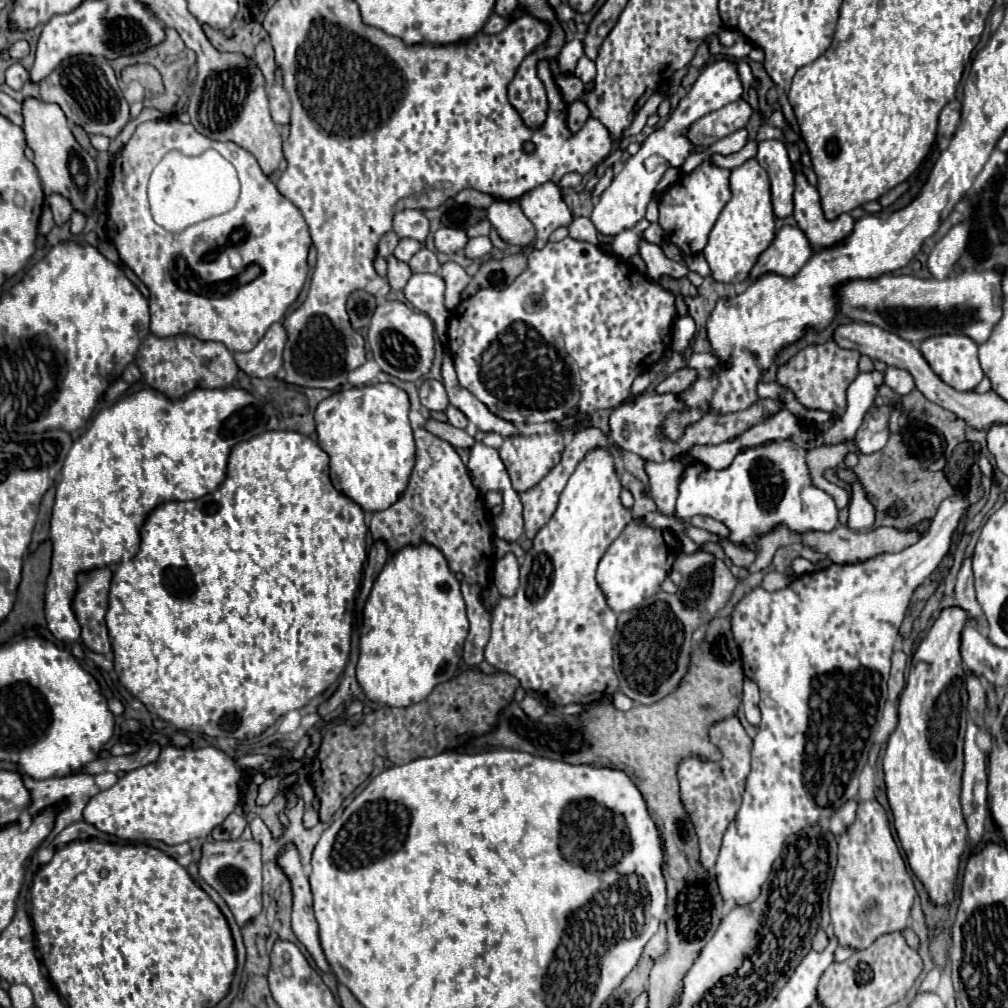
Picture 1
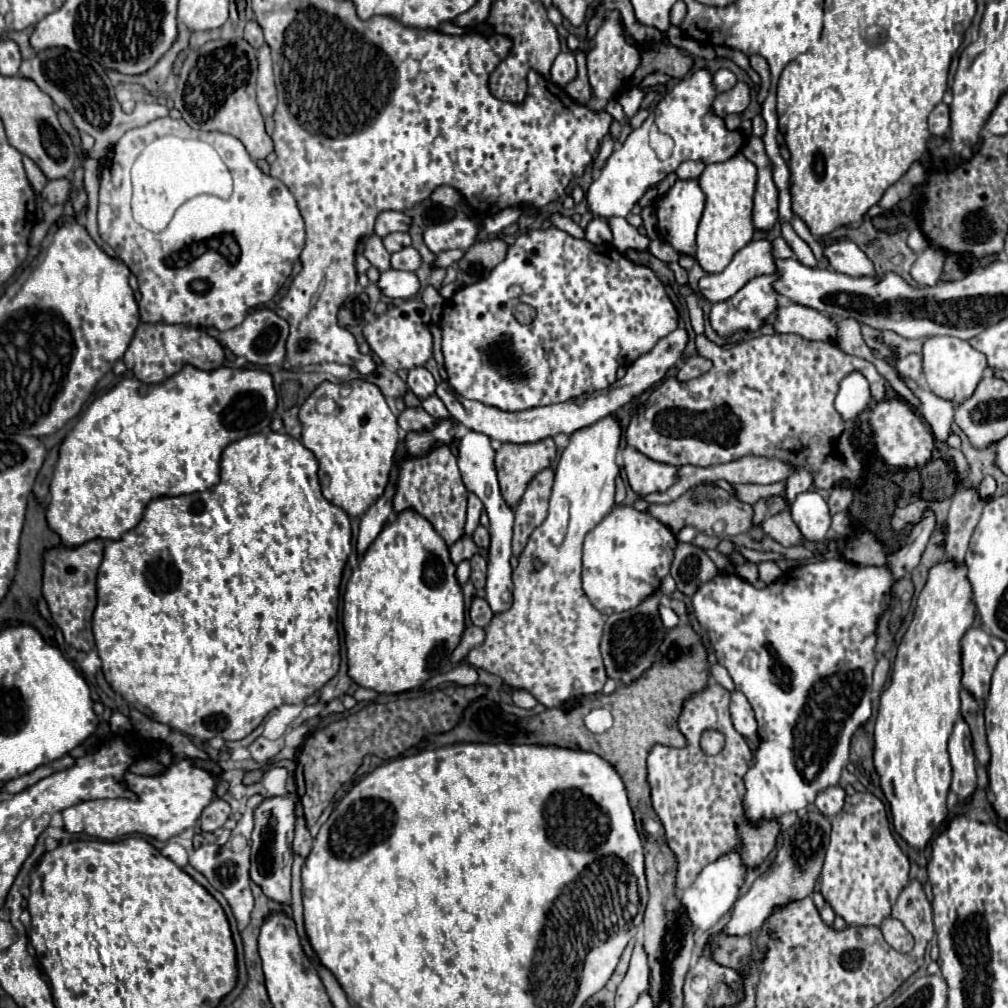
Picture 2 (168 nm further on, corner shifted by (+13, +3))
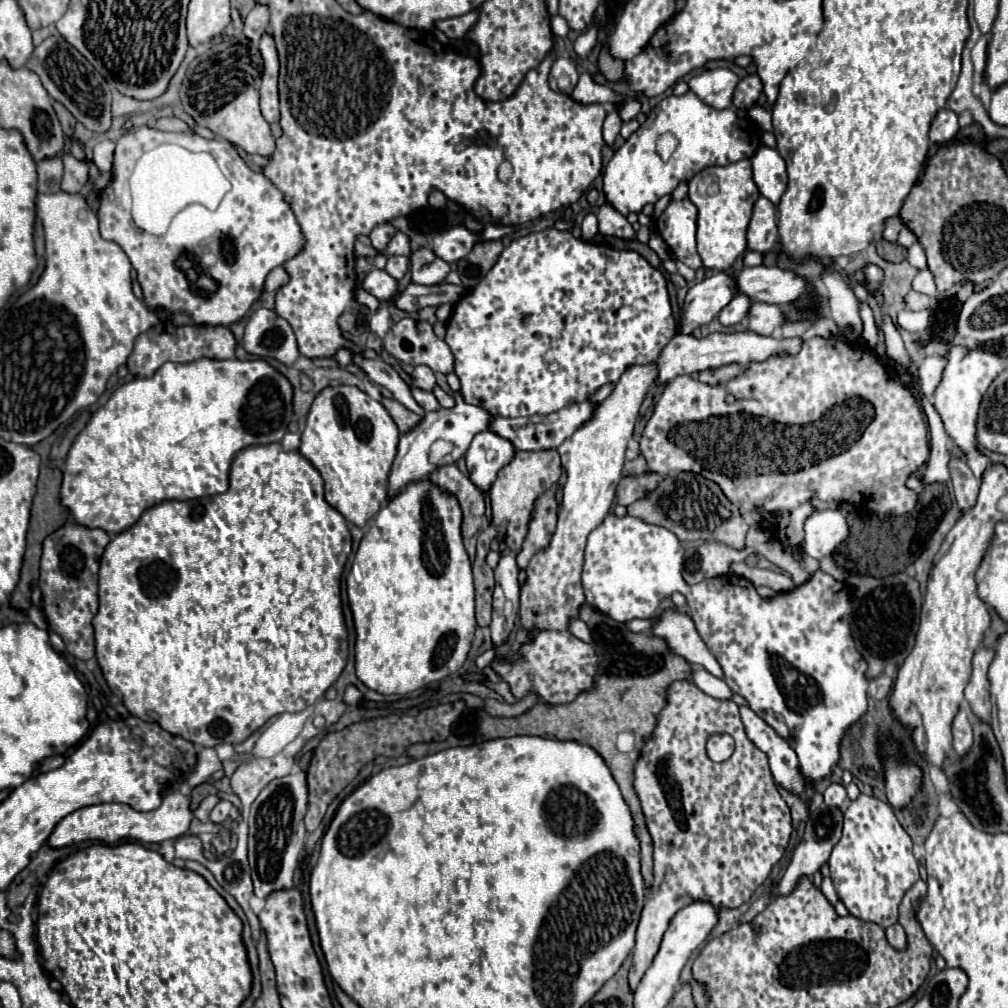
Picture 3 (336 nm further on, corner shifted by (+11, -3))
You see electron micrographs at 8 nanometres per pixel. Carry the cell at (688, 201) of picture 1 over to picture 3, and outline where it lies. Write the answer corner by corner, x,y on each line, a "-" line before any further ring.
689,198
679,202
671,200
663,214
657,218
655,230
659,236
663,236
663,240
667,242
677,260
685,262
693,270
699,270
703,266
695,250
697,208

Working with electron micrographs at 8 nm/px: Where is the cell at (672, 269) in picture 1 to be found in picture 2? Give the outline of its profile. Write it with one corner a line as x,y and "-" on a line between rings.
609,218
609,228
613,232
613,246
619,252
625,252
629,248
637,252
645,252
649,246
649,238
641,236
637,228
633,228
625,218

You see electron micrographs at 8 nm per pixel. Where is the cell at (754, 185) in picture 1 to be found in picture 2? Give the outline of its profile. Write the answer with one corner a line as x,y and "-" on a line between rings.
741,152
733,158
717,164
709,164
699,176
699,184
707,196
703,218
697,230
697,262
707,274
725,270
733,260
733,254
753,240
753,192
755,192
757,168

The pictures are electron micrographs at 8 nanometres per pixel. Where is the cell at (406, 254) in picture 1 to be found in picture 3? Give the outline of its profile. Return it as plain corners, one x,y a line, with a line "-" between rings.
397,232
397,234
391,238
391,242
389,242
389,246
387,246
385,254
387,254
387,256
393,256
393,254
403,254
403,256
409,256
409,254
411,254
409,238
407,238
403,232

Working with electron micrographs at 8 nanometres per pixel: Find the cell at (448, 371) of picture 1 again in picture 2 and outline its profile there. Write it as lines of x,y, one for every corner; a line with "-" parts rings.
677,328
671,334
667,334
665,338
661,338
655,348
637,358
623,380
617,380
613,386
601,390
601,392
591,392
591,394
583,394
581,398
573,398
569,402
561,402
561,404
551,404
551,406
541,406
541,408
529,408
529,410
521,410
521,412
503,412
499,408
493,406
485,406
477,400
467,400
461,396
461,402
457,400
455,392
451,390
451,386
443,380
441,384
437,384
437,396
443,400
443,404
447,406
447,410
451,412
451,416
467,426
469,430
487,434
489,438
495,438
499,442
513,442
513,444
527,444
527,442
537,442
543,440
547,436
555,436
557,432
565,432
565,434
573,434
581,428
587,428
591,424
595,424
597,420
613,414
617,408
621,408
623,404
627,404
631,398
639,396
641,392
645,392
647,388
655,386
669,368
673,368
673,364
679,362
683,348
687,344
687,332

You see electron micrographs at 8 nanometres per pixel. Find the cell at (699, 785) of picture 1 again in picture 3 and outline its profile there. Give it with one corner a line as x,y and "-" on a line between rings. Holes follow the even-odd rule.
689,680
671,682
667,688
667,704
657,716
653,734
645,740
635,764
635,792
639,796
647,830
653,838
653,884
645,890
645,906
637,926
637,944
633,950
633,966
629,984
635,990
641,976
655,958
661,938
671,918
695,900
711,900
715,908
739,908
749,902
753,892
767,880
773,864
787,850
793,826
789,806
781,798
771,776
767,754
755,748
745,734
739,706
733,700
717,700
701,692
-
711,734
729,734
735,740
735,752
725,762
713,762
705,756
705,738

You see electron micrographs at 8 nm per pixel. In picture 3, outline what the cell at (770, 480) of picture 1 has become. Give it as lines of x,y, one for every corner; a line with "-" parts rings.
815,510
805,522
803,552
821,560
849,538
849,526
841,510

